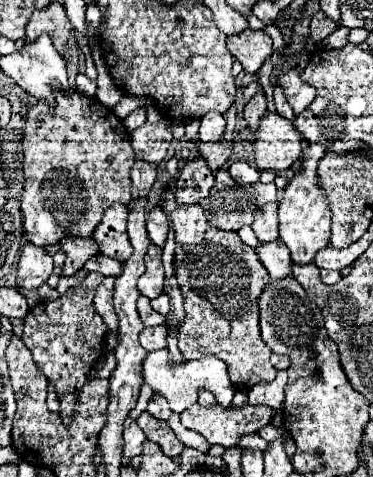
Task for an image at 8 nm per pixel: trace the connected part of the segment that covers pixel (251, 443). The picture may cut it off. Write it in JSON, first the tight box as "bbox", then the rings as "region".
{"bbox":[237,433,267,451],"region":[[[251,433],[251,435],[245,435],[245,437],[241,437],[237,445],[239,445],[241,449],[258,449],[264,451],[265,447],[267,447],[267,441],[265,441],[263,437],[259,437],[257,433]]]}

